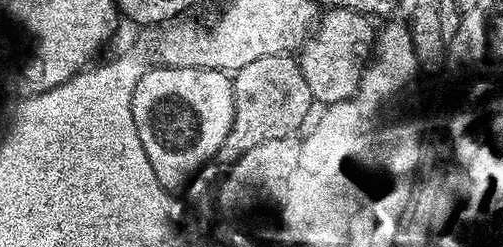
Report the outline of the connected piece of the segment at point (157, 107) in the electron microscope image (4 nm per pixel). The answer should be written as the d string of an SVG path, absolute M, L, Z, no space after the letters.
M156 65L137 80L131 107L137 136L162 186L175 192L214 159L233 122L233 78L222 70Z

